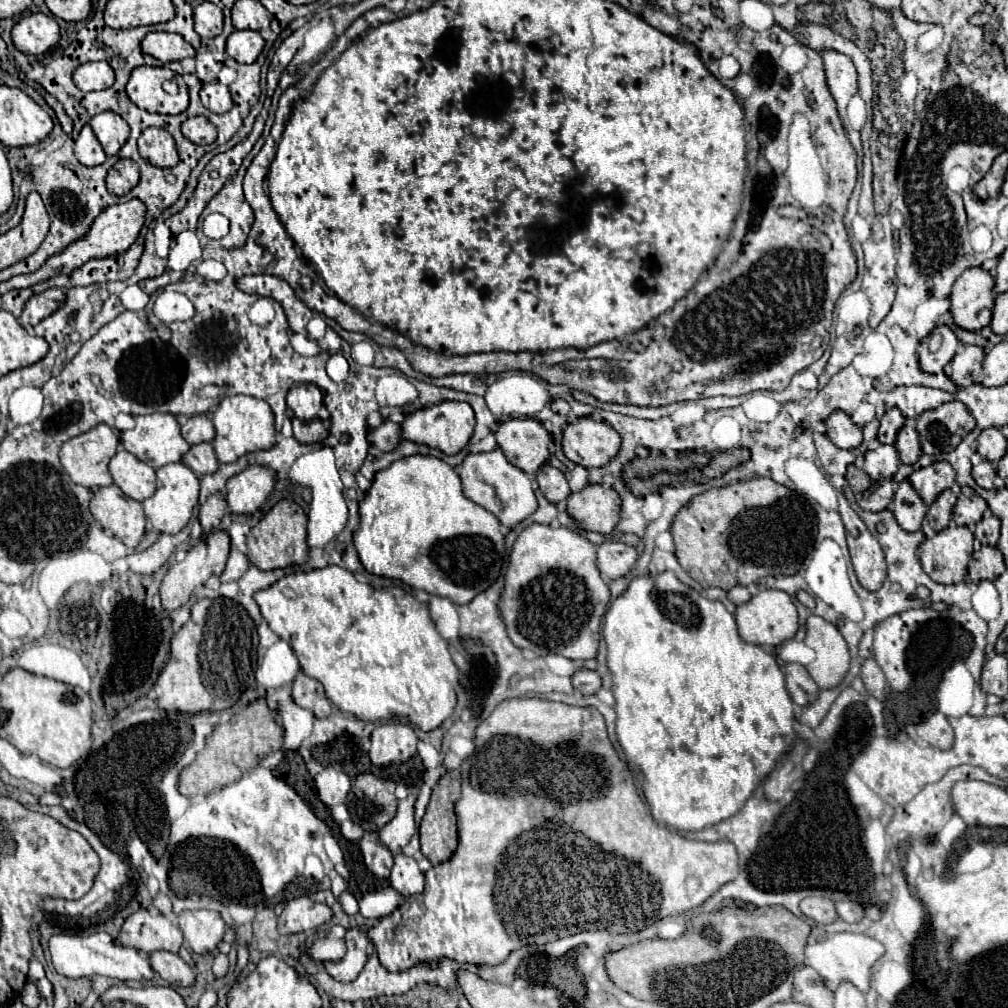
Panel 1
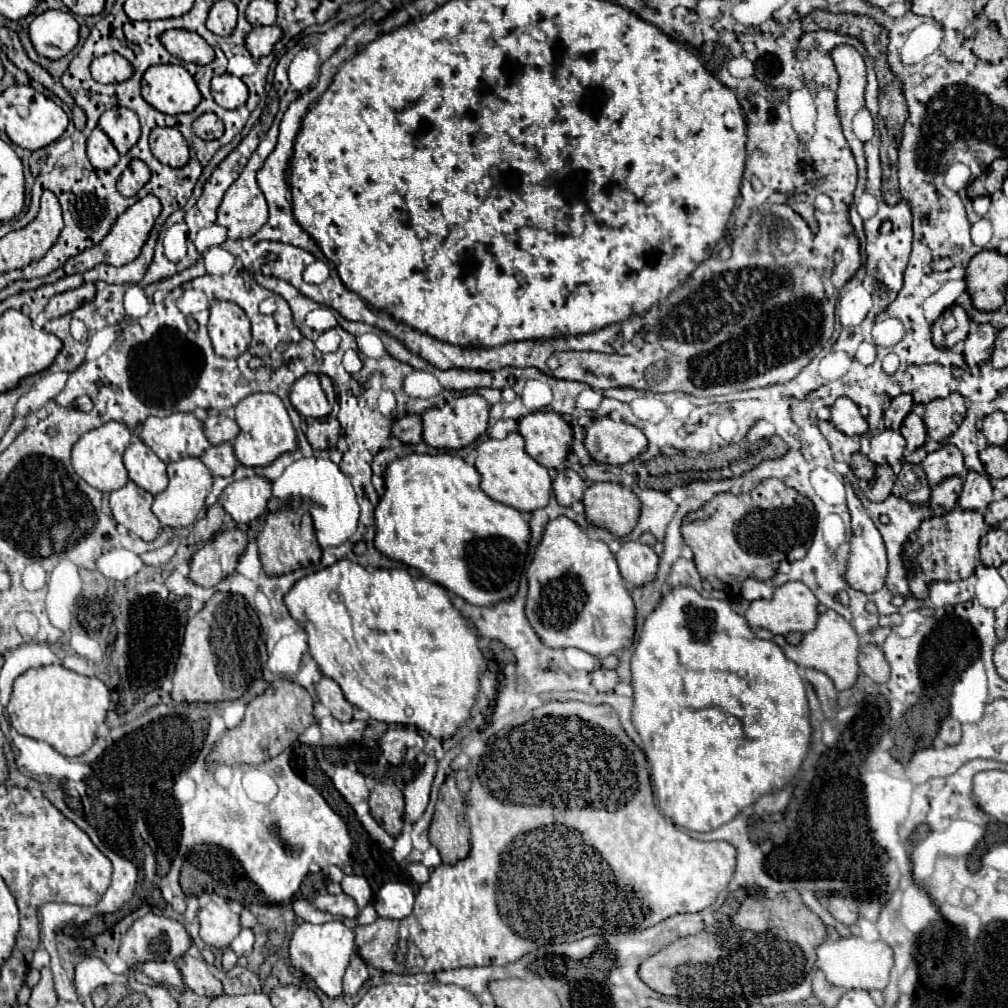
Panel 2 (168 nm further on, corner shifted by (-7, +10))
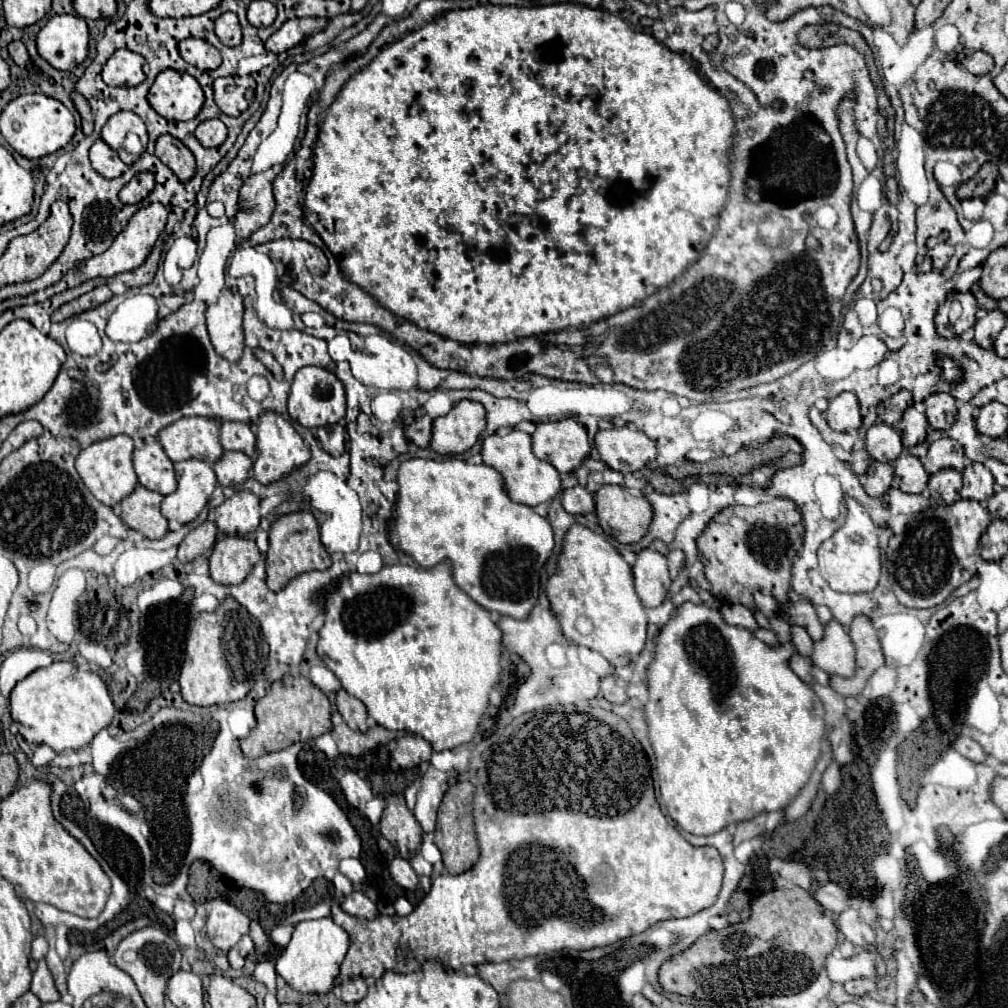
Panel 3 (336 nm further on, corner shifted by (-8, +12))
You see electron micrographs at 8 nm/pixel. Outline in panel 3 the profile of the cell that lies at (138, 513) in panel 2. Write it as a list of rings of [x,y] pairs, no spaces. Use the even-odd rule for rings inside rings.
[[[137,486],[117,504],[117,514],[129,528],[139,530],[147,538],[163,538],[167,534],[167,520],[159,512],[161,500],[159,492]]]

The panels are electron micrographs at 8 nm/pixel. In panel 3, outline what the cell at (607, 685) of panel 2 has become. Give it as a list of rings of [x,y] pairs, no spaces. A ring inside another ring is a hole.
[[[617,674],[601,678],[601,694],[605,700],[609,700],[613,704],[621,704],[627,700],[625,688],[627,688],[627,682],[621,680]]]

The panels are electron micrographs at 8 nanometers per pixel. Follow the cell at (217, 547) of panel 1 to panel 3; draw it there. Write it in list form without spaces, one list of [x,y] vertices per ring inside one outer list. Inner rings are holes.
[[[225,536],[209,556],[209,574],[219,584],[239,584],[261,560],[253,538]]]

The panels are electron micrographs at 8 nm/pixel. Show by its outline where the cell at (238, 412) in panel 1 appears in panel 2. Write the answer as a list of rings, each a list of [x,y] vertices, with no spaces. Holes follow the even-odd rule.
[[[250,394],[244,398],[236,406],[236,422],[240,426],[240,434],[232,446],[242,466],[270,466],[284,452],[298,448],[290,416],[276,394]]]

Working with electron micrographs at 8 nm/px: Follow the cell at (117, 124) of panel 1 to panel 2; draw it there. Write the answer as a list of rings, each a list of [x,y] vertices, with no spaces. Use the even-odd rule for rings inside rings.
[[[112,108],[100,116],[98,128],[112,140],[120,154],[126,154],[140,138],[138,116],[128,108]]]

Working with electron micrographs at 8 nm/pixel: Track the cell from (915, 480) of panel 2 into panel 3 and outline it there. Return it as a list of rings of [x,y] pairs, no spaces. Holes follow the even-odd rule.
[[[911,454],[901,455],[893,466],[895,466],[893,488],[903,490],[907,494],[921,494],[927,488],[930,476],[919,458]]]

